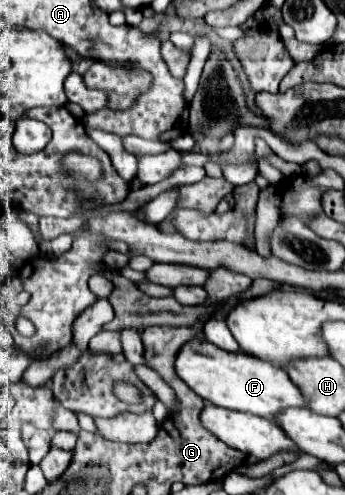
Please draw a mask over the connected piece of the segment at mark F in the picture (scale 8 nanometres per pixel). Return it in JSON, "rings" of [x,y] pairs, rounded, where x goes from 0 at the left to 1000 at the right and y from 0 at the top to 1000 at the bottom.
{"rings":[[[559,685],[525,701],[507,729],[507,754],[577,802],[652,826],[728,834],[768,846],[803,846],[803,838],[838,822],[890,822],[872,786],[849,778],[849,770],[814,741],[780,729],[757,729],[733,717],[710,717],[699,709],[646,709],[617,693],[588,693],[577,685]]]}

